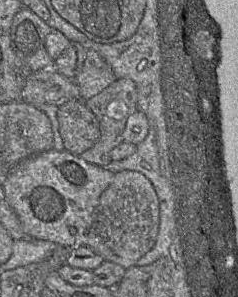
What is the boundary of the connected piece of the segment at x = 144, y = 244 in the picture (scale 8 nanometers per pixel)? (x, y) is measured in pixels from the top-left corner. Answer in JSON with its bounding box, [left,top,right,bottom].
[82,170,159,269]

